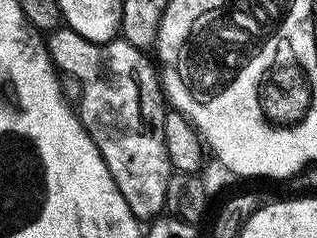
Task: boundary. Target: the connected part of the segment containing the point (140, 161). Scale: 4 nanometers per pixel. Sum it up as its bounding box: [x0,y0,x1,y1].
[45,25,173,221]

